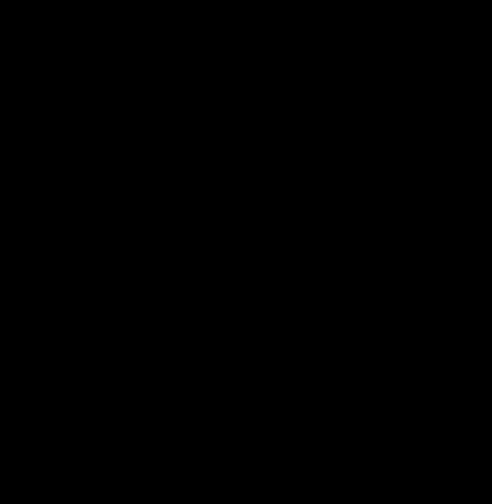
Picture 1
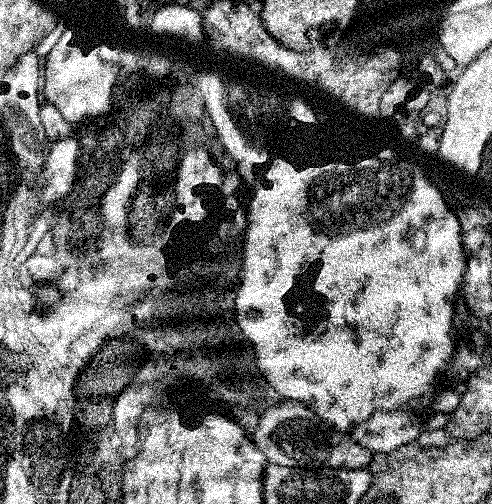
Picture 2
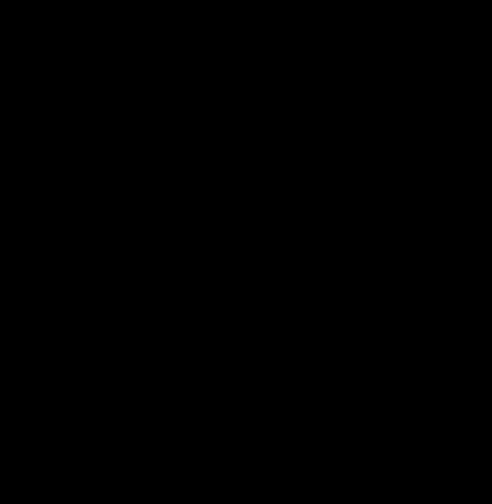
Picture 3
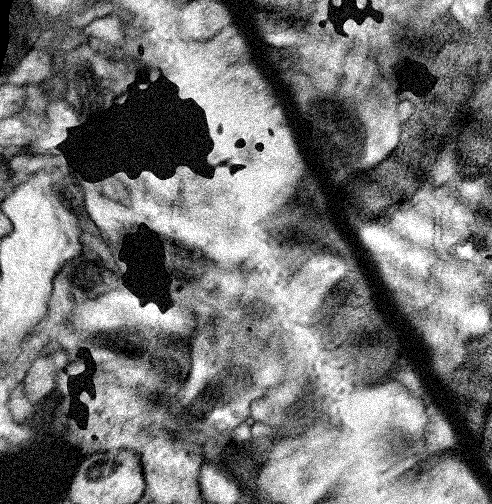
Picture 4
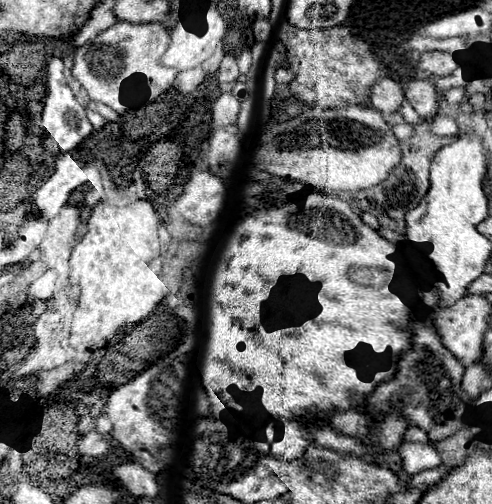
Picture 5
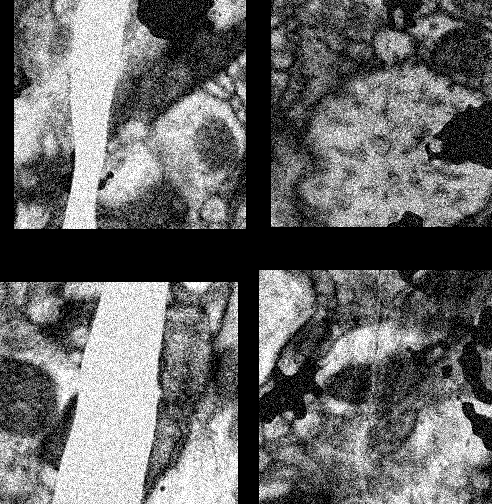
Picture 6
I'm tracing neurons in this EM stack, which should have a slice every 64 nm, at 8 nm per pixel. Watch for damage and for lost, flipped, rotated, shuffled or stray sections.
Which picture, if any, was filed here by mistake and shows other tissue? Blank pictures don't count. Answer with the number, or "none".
none

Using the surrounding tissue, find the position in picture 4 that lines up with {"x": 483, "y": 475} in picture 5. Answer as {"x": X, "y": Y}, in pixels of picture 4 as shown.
{"x": 53, "y": 8}

